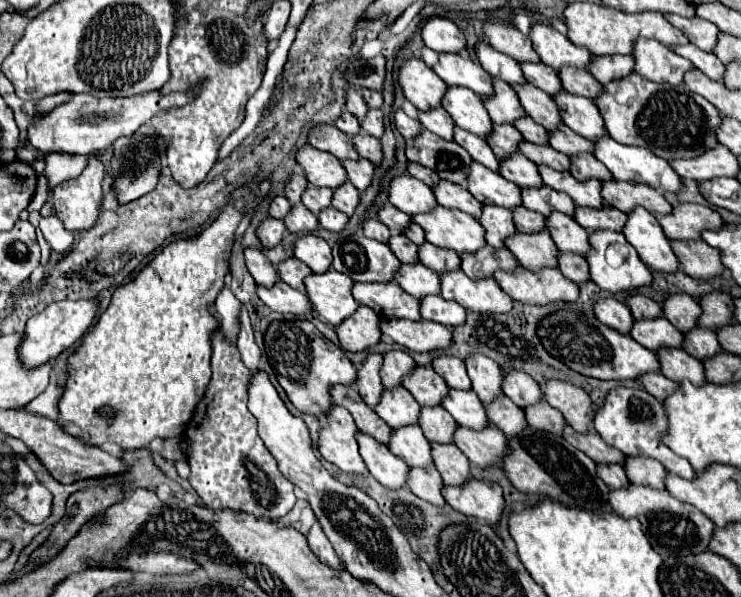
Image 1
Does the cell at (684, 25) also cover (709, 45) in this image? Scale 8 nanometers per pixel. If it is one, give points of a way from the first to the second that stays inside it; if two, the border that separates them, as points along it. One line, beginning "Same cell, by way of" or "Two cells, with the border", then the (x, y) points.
Same cell, by way of (699, 34)

